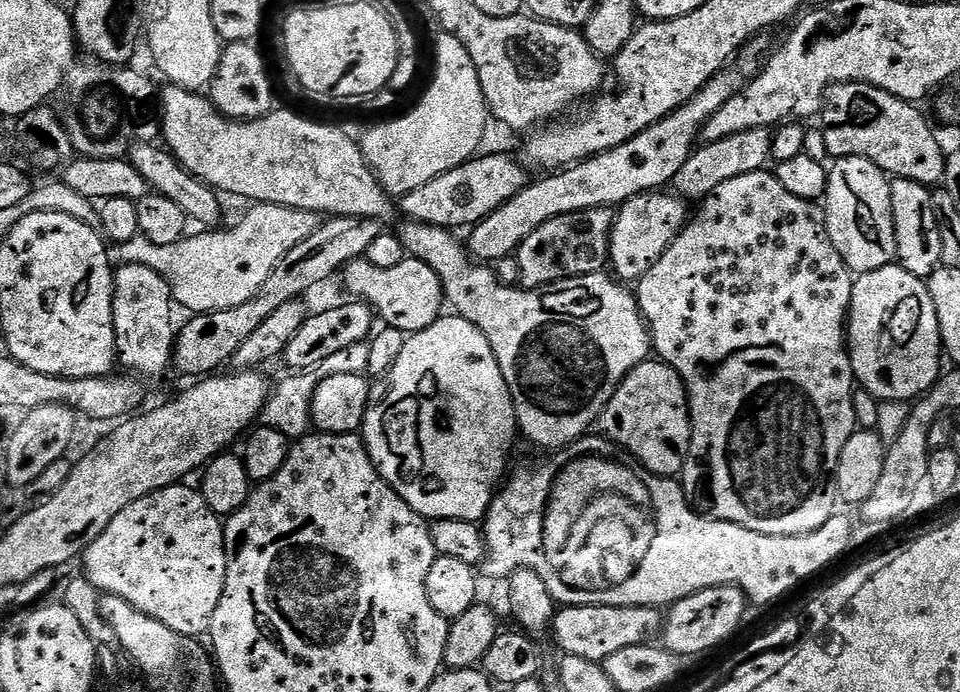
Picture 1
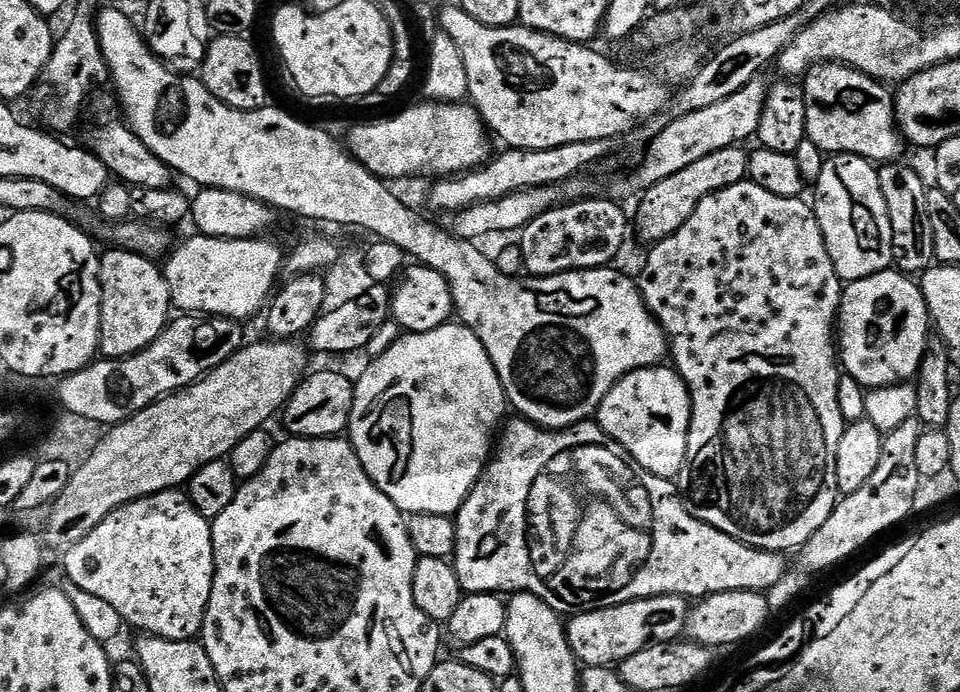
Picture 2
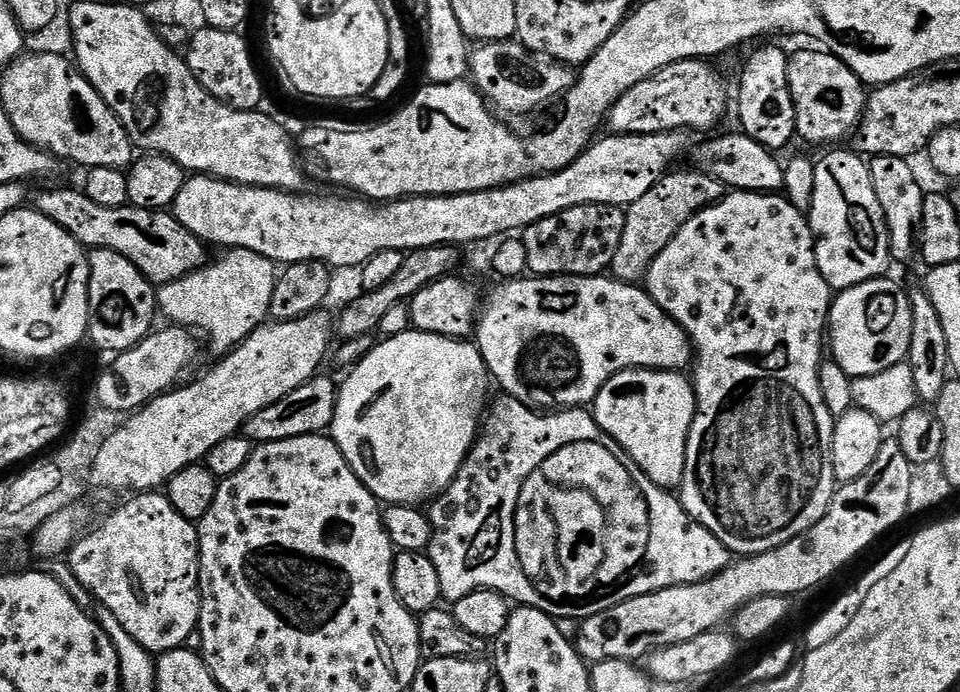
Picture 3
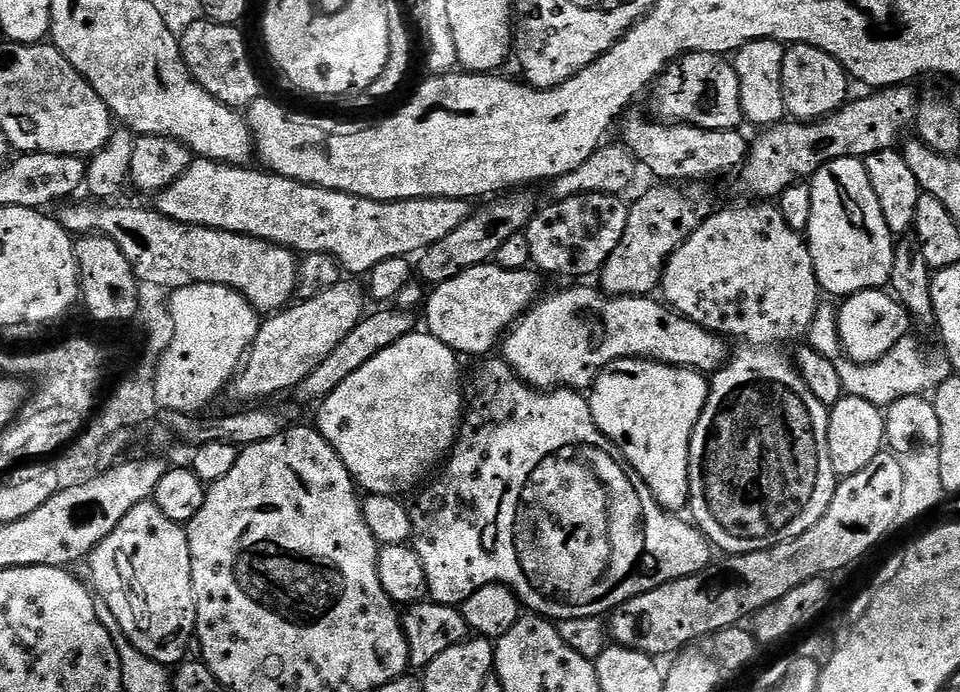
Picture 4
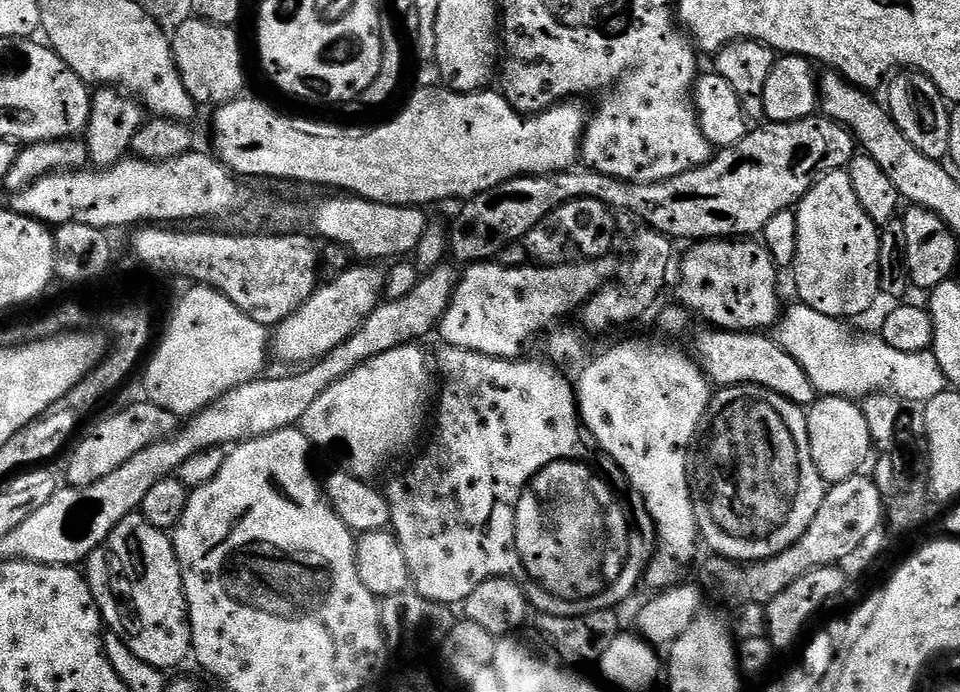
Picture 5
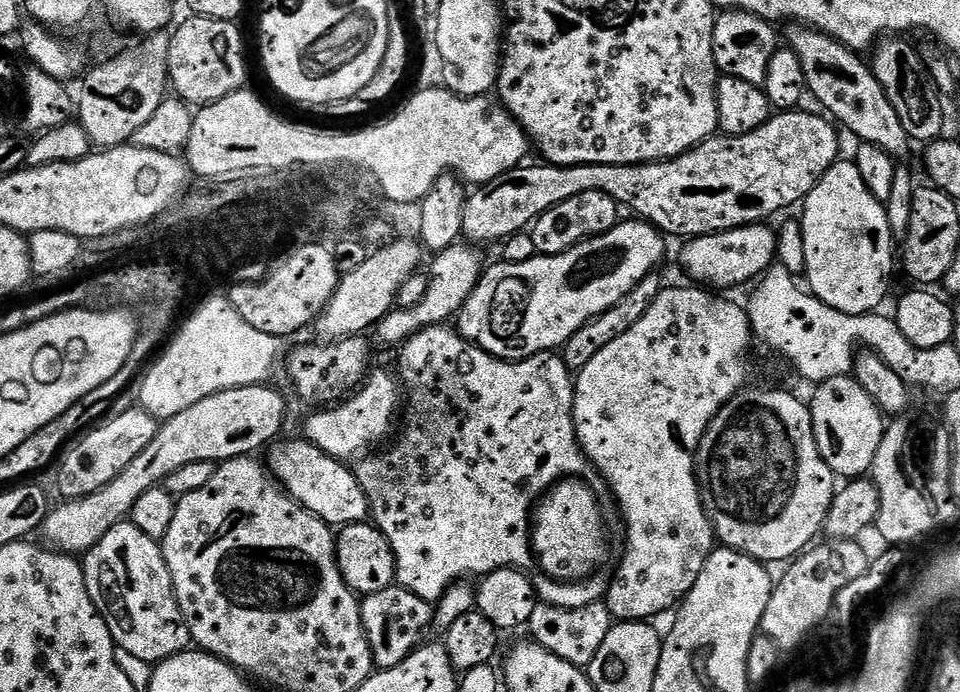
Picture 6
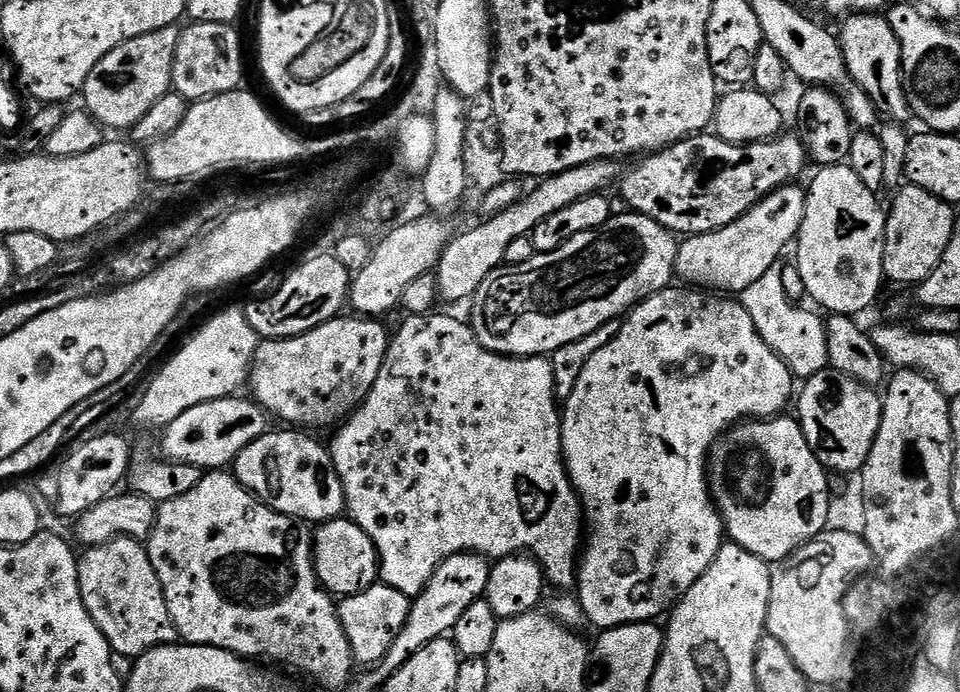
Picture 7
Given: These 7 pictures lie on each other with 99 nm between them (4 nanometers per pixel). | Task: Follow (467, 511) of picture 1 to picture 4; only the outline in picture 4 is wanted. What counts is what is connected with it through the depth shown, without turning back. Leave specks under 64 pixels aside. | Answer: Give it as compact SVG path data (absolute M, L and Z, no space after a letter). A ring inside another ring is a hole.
M414 330L410 335L402 337L398 342L394 342L394 346L390 346L386 350L382 350L374 358L370 358L370 362L366 362L362 366L362 370L354 370L354 374L350 374L350 378L346 378L346 382L342 382L342 386L338 386L338 390L331 392L325 400L319 401L320 413L317 414L316 421L314 421L315 427L322 434L322 438L326 438L326 442L330 442L330 446L334 446L338 458L342 458L346 470L365 493L374 496L399 497L404 494L400 492L410 491L436 463L437 467L452 451L452 443L456 441L456 434L460 431L462 413L466 408L465 393L464 396L460 393L459 362L461 363L457 353L452 352L450 346L438 342L438 338L429 336L427 331Z

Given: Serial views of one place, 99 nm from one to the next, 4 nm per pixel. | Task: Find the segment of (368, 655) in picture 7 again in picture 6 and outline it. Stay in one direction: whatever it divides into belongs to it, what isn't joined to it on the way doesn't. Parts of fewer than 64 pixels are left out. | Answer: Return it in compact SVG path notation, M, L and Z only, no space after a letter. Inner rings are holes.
M399 586L363 597L360 602L360 613L377 669L398 666L398 662L406 659L425 639L424 631L428 627L431 629L434 624L433 605L429 601L418 598L410 590Z

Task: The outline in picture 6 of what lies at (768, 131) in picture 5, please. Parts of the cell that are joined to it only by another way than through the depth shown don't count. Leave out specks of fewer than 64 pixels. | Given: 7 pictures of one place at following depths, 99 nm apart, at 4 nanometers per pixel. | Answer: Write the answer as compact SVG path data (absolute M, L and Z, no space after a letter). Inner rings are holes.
M777 111L750 134L717 134L703 140L686 154L675 156L673 160L657 160L654 164L583 164L563 168L557 164L539 162L540 164L529 163L527 166L512 168L488 184L479 185L467 197L462 218L463 239L476 246L492 244L495 240L503 242L535 224L543 212L558 206L558 202L566 202L566 198L574 198L574 194L587 192L610 194L610 198L614 198L617 204L632 211L629 213L656 225L661 233L669 237L714 235L749 224L771 221L775 212L804 201L841 155L841 133L837 125L827 115L815 116L812 112L800 111Z

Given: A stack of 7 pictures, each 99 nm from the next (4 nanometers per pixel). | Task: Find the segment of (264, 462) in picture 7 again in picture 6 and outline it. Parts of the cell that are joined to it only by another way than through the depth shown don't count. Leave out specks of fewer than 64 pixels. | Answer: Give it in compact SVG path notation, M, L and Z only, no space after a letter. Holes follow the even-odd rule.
M303 438L283 440L273 443L267 449L269 452L266 468L271 479L288 495L293 496L302 507L322 518L330 526L362 524L369 519L366 494L362 486L358 486L355 471L345 461L335 460L333 456L318 450L318 446L309 444Z

